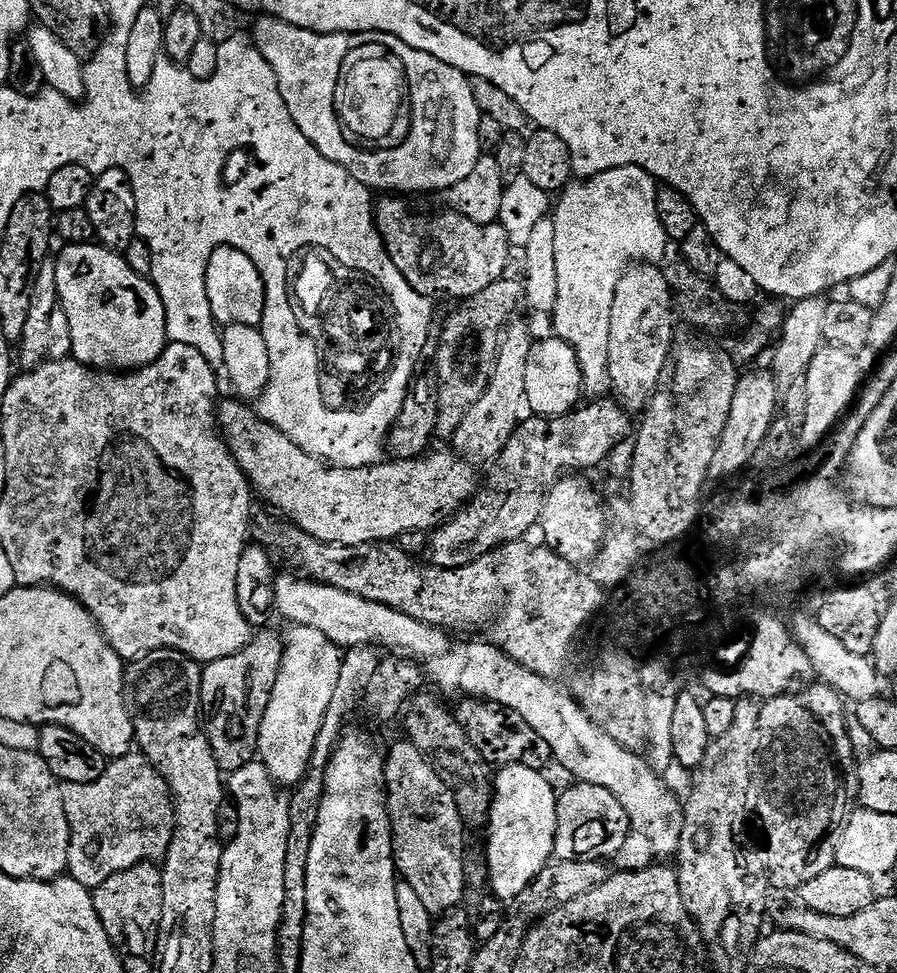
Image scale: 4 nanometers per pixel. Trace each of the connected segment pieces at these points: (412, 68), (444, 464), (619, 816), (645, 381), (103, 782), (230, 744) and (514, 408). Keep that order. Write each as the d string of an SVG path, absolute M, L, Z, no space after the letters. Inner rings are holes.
M261 15L256 29L250 35L257 50L270 62L270 70L274 70L274 78L278 78L278 90L290 110L290 118L306 134L306 138L315 148L330 162L338 162L358 182L362 182L373 190L379 190L384 194L408 194L404 192L440 192L447 193L453 188L480 160L480 139L478 138L478 126L480 125L481 110L478 102L474 102L472 80L459 72L454 66L442 62L425 52L419 52L410 47L406 42L399 40L397 36L391 36L385 32L311 32L305 28L299 28L293 24L287 24L284 20L278 20L274 16ZM354 50L382 50L392 54L394 59L402 62L404 76L408 79L410 90L410 102L412 103L412 125L410 134L396 148L371 152L355 148L348 142L344 134L344 128L340 125L340 119L336 116L336 99L338 98L338 78L342 74L342 62L346 62L346 54Z
M231 398L232 400L221 399L218 404L218 427L224 442L228 446L228 453L234 457L237 466L244 472L244 477L248 479L252 485L257 497L265 496L278 511L281 517L287 518L295 527L301 528L306 534L310 534L314 538L318 538L322 542L330 542L331 544L341 544L342 546L358 546L359 544L380 544L381 542L399 541L402 534L407 532L427 532L440 527L445 520L451 520L478 491L478 483L476 484L476 472L471 468L469 461L463 455L457 454L455 451L436 452L429 451L420 457L419 460L394 460L389 459L387 462L372 464L369 468L338 468L329 466L325 461L319 460L316 456L311 456L306 450L302 450L293 440L286 438L286 434L282 434L282 430L278 430L274 426L270 426L255 411L252 412L247 403L239 398Z
M579 782L573 785L573 788L561 791L556 802L555 859L564 862L611 861L611 856L618 855L627 846L632 832L626 810L622 810L622 802L618 802L610 790L602 790L602 786Z
M635 264L624 272L615 290L607 351L608 381L613 397L630 414L645 411L669 358L676 333L671 281L659 265Z
M129 754L126 756L115 757L109 763L108 769L98 778L98 782L86 782L85 784L61 784L62 803L66 810L66 821L69 823L69 853L66 859L67 873L69 877L78 882L82 887L93 890L102 886L111 875L118 874L120 871L130 870L131 867L138 866L146 862L163 861L167 852L170 850L170 842L174 838L176 829L176 805L172 799L172 793L164 785L164 779L156 772L156 768L142 754Z
M260 630L252 641L230 658L207 661L202 668L200 687L200 714L202 727L210 750L218 762L221 773L231 774L242 766L253 763L258 756L258 738L262 718L266 714L268 699L272 696L274 682L284 657L285 641L272 630Z
M509 323L505 327L500 337L500 346L494 352L494 363L490 368L486 390L482 398L478 398L474 406L470 406L466 418L462 418L456 431L455 451L465 457L477 456L480 460L488 460L487 462L495 461L506 442L510 442L510 434L514 434L522 419L520 408L522 412L526 404L526 358L530 358L534 336L528 333L526 325L516 323Z

